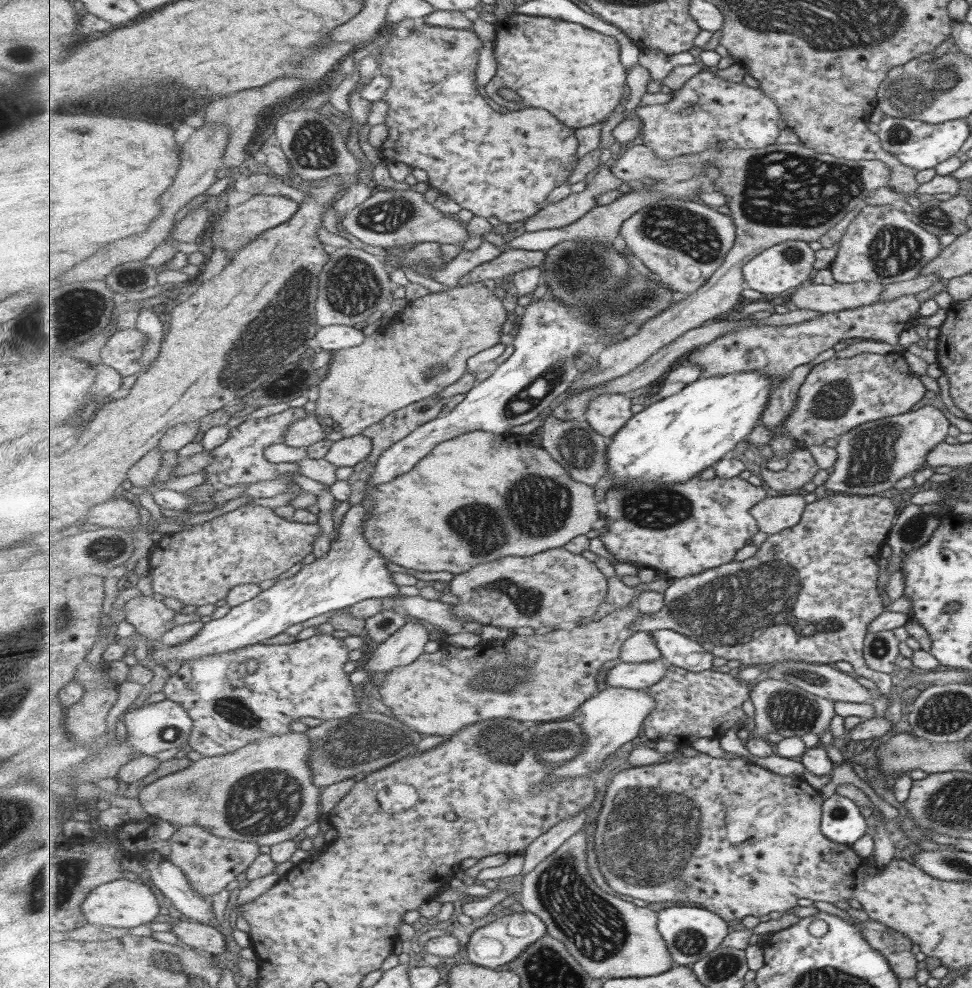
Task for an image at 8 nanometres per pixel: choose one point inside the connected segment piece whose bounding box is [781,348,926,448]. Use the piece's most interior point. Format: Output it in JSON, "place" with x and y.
{"place":[840,394]}

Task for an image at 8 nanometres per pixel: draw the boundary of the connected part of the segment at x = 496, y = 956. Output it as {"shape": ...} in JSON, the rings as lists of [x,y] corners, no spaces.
{"shape":[[[532,912],[512,913],[480,927],[472,934],[468,945],[469,959],[477,965],[497,969],[518,960],[530,946],[542,940],[548,933],[548,925],[541,916]]]}

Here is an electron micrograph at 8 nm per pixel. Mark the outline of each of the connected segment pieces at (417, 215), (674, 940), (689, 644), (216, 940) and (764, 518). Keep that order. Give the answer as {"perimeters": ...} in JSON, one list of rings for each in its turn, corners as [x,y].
{"perimeters":[[[[413,188],[408,190],[377,189],[376,194],[367,202],[354,209],[340,221],[342,226],[361,241],[372,246],[391,248],[425,242],[455,244],[470,240],[470,228],[457,218],[444,214],[434,204],[426,200],[422,192]]],[[[676,906],[662,910],[659,916],[659,929],[671,948],[675,963],[682,966],[693,966],[716,952],[732,933],[728,920],[719,913],[700,906]]],[[[662,629],[652,633],[663,652],[663,658],[672,665],[687,668],[692,672],[704,672],[715,667],[715,653],[701,642],[677,630]]],[[[196,920],[178,922],[172,925],[181,943],[188,944],[212,955],[222,954],[228,950],[228,940],[217,927],[207,925]]],[[[797,494],[768,497],[757,504],[752,513],[759,520],[761,530],[770,535],[798,526],[806,511],[806,498]]]]}

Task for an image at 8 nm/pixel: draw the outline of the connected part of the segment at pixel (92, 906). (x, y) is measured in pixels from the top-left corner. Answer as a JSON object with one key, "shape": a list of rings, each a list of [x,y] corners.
{"shape":[[[120,879],[95,888],[83,904],[83,911],[90,924],[134,928],[134,926],[150,924],[162,912],[162,906],[160,906],[160,898],[154,894],[150,885],[129,879]]]}

